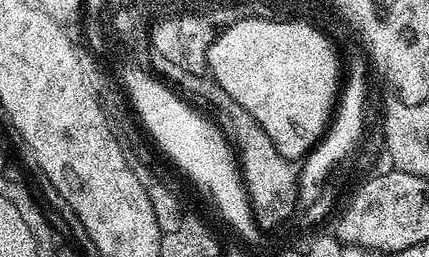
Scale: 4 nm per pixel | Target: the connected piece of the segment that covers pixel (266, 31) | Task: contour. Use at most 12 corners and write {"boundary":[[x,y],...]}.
{"boundary":[[242,19],[209,73],[302,160],[340,84],[306,26]]}

